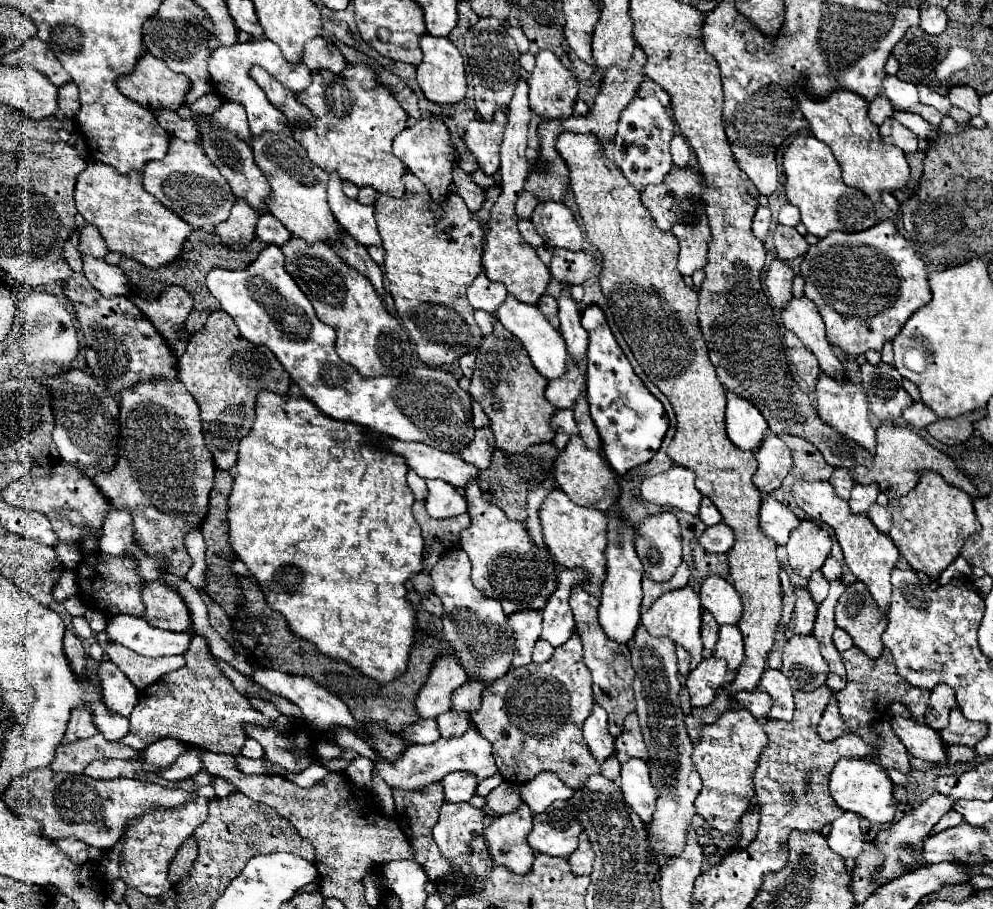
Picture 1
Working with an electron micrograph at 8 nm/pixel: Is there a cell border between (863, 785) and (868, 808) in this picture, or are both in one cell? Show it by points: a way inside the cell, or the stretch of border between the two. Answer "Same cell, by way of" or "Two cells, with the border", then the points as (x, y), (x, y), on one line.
Same cell, by way of (863, 797)

